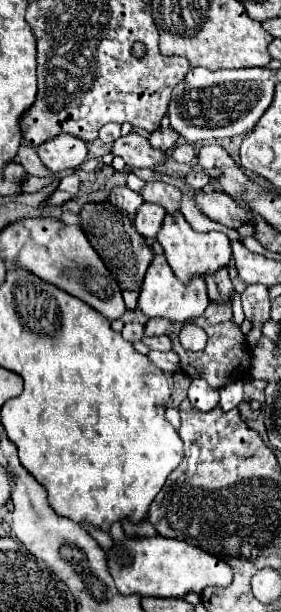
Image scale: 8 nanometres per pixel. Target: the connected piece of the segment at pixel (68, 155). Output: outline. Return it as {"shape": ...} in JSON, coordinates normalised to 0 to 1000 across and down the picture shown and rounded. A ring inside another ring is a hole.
{"shape":[[[199,221],[135,240],[142,263],[185,279],[221,283],[270,276],[313,253],[313,240],[270,221]]]}

